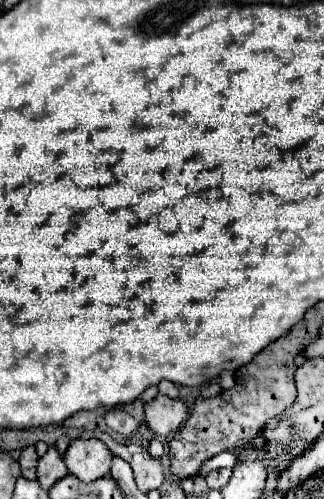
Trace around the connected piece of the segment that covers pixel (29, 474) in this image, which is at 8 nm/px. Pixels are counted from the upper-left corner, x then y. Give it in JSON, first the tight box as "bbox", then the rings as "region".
{"bbox":[19,446,37,480],"region":[[[27,446],[21,456],[19,456],[19,464],[21,464],[21,470],[23,470],[23,476],[27,480],[33,480],[35,478],[35,466],[37,466],[37,452],[35,452],[35,446]]]}

